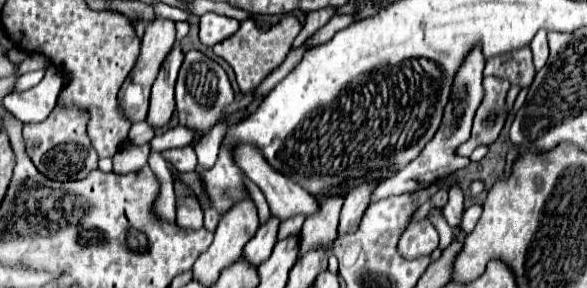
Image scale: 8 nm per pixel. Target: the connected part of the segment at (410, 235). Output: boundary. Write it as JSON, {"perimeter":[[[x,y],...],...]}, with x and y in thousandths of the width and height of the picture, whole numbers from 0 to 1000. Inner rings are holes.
{"perimeter":[[[729,757],[702,771],[695,785],[695,799],[685,813],[678,861],[681,861],[685,889],[692,889],[698,903],[709,889],[736,882],[746,861],[746,806]]]}

